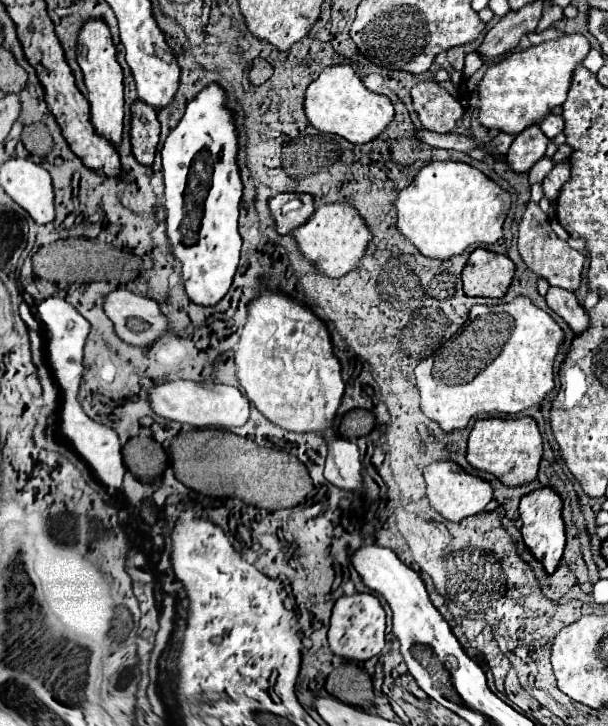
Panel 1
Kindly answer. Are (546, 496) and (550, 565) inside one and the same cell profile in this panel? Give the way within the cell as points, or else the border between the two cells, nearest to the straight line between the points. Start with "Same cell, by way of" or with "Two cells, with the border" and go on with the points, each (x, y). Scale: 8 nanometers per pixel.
Same cell, by way of (550, 561)

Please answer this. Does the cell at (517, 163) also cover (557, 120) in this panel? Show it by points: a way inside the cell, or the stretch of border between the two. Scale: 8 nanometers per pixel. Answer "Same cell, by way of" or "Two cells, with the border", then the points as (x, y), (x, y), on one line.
Two cells, with the border (539, 124), (539, 127), (541, 127), (541, 129), (545, 132), (545, 135), (547, 135), (547, 137), (550, 140)

